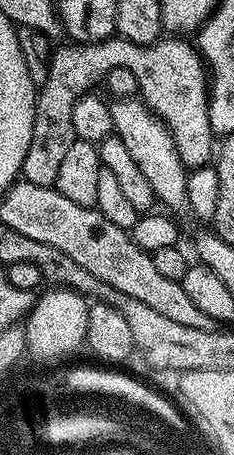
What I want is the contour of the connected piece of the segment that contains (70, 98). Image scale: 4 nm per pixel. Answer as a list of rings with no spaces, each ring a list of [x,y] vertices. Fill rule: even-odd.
[[[112,36],[100,42],[80,42],[78,44],[66,44],[54,51],[51,56],[51,74],[47,83],[38,87],[35,100],[35,119],[33,120],[33,140],[29,144],[29,152],[25,154],[21,171],[22,181],[38,186],[54,187],[57,180],[57,171],[69,153],[69,144],[76,141],[75,133],[71,127],[71,109],[81,95],[96,89],[95,85],[102,83],[113,68],[129,68],[133,76],[137,76],[139,94],[151,111],[165,123],[177,144],[177,150],[188,168],[206,166],[212,161],[217,150],[217,135],[209,120],[209,70],[194,45],[186,42],[183,36],[164,36],[159,41],[142,46],[133,44],[133,40]]]

